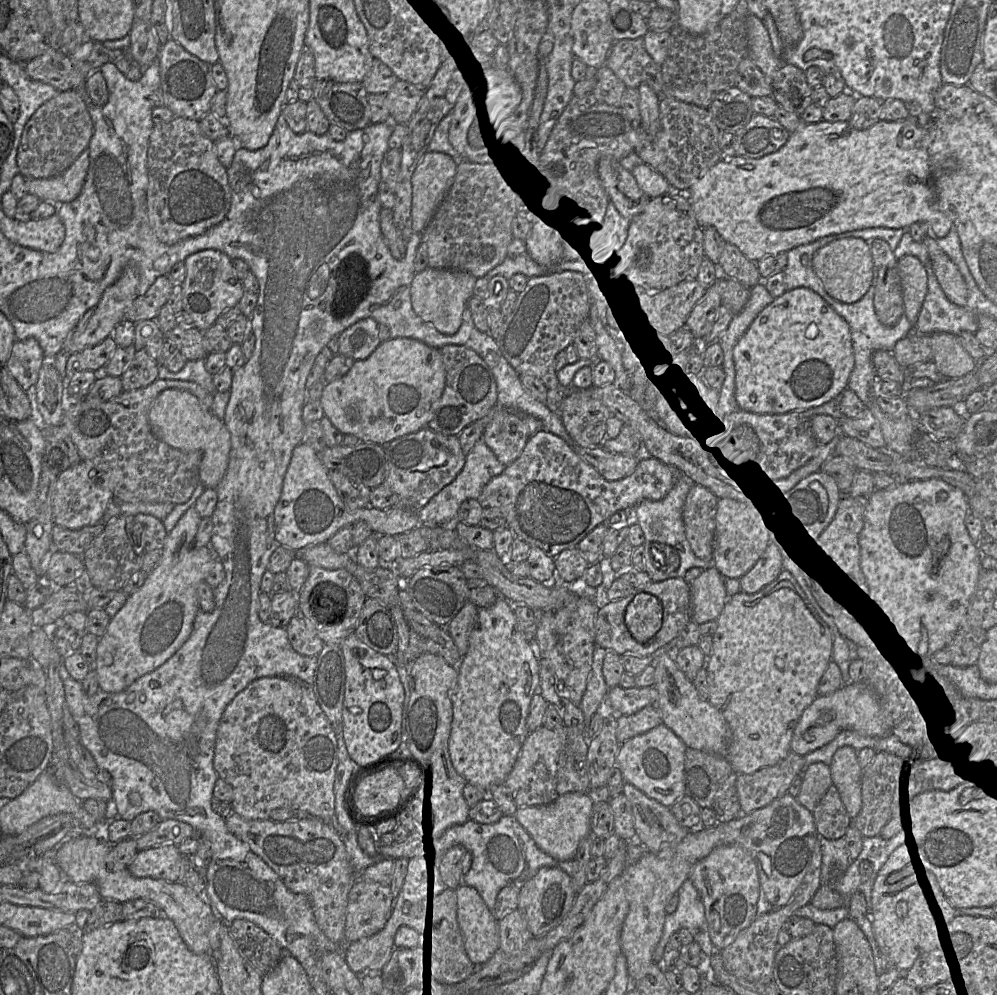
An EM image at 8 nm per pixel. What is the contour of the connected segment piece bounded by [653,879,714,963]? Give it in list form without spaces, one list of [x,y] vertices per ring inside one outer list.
[[[687,879],[681,885],[677,896],[678,906],[673,913],[666,915],[661,939],[653,952],[655,963],[661,961],[671,936],[683,928],[690,931],[694,942],[699,945],[703,954],[710,956],[714,953],[714,945],[707,930],[704,906],[691,879]]]

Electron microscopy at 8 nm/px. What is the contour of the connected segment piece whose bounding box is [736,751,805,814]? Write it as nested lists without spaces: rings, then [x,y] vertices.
[[[790,751],[773,766],[763,767],[751,774],[737,774],[736,790],[742,814],[763,808],[787,793],[804,763],[804,756]]]

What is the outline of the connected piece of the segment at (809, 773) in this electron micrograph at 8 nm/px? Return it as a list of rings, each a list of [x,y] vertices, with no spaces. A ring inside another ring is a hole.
[[[823,762],[812,763],[804,774],[796,799],[812,812],[832,784],[829,766]]]

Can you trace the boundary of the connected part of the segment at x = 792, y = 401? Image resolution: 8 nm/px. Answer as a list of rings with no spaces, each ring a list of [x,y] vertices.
[[[805,287],[787,290],[757,315],[734,346],[733,360],[737,404],[758,414],[784,414],[838,398],[848,387],[855,364],[849,324],[818,293]]]

